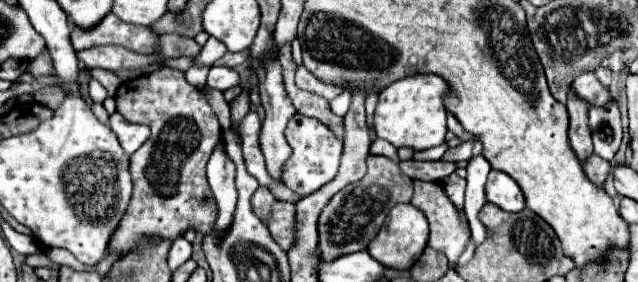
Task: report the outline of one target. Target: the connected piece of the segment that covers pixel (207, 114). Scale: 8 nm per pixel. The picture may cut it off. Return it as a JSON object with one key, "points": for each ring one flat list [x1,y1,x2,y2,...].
{"points":[[173,68,123,82,115,94,117,112,135,124,151,128,149,140,131,156,133,196,131,204,111,238,111,248,131,252,143,240,169,238,195,230,209,234,217,218,217,204,205,178,205,166,221,142,221,124,203,92]]}

